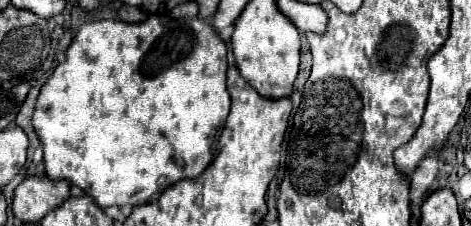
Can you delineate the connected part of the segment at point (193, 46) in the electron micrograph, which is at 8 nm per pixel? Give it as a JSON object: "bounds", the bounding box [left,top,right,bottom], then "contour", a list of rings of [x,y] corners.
{"bounds":[33,16,231,208],"contour":[[[149,16],[145,22],[121,22],[121,20],[99,20],[83,24],[77,36],[73,38],[73,44],[67,48],[67,60],[59,64],[53,72],[53,76],[45,82],[45,86],[39,92],[37,108],[33,114],[33,126],[35,132],[41,138],[43,144],[43,160],[45,160],[45,174],[53,180],[69,180],[71,184],[77,184],[81,190],[89,192],[95,202],[101,208],[107,206],[139,206],[151,200],[151,196],[163,192],[167,186],[173,186],[179,180],[185,178],[197,178],[213,160],[213,142],[221,128],[225,126],[225,120],[229,116],[231,98],[227,92],[227,42],[219,36],[219,32],[201,16],[173,20],[169,16]]]}

